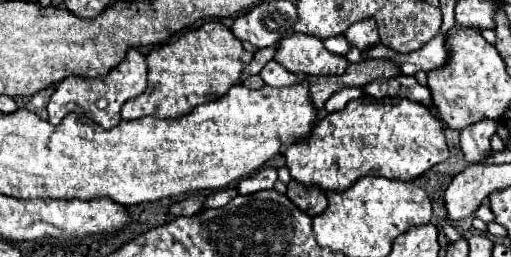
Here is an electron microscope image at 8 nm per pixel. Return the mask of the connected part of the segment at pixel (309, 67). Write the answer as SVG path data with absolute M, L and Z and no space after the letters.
M291 34L279 40L279 48L275 52L275 60L279 60L293 74L343 74L347 68L347 58L327 52L321 40L307 34Z

